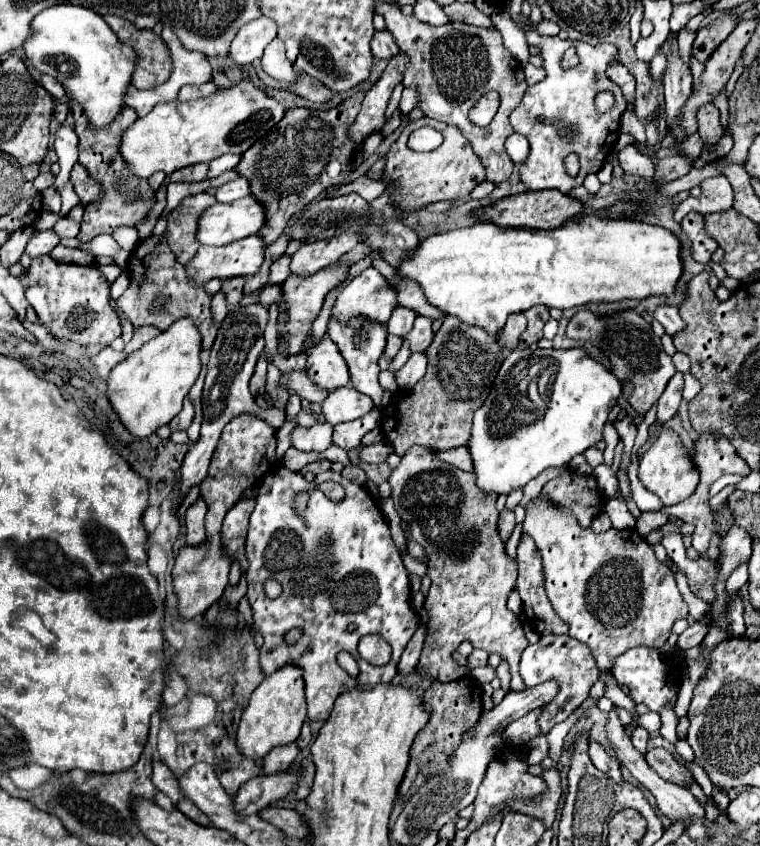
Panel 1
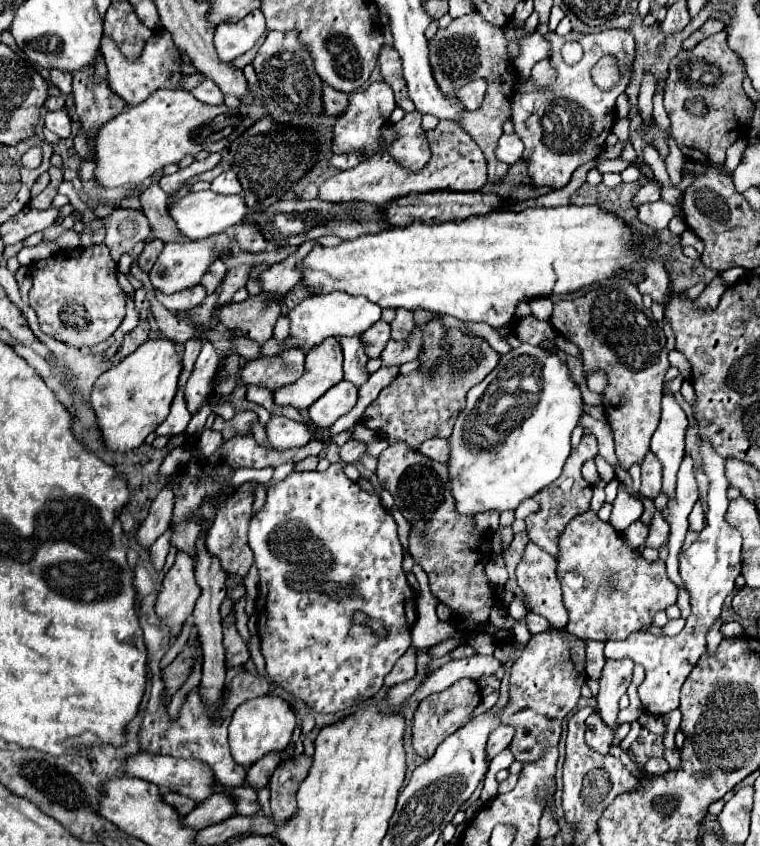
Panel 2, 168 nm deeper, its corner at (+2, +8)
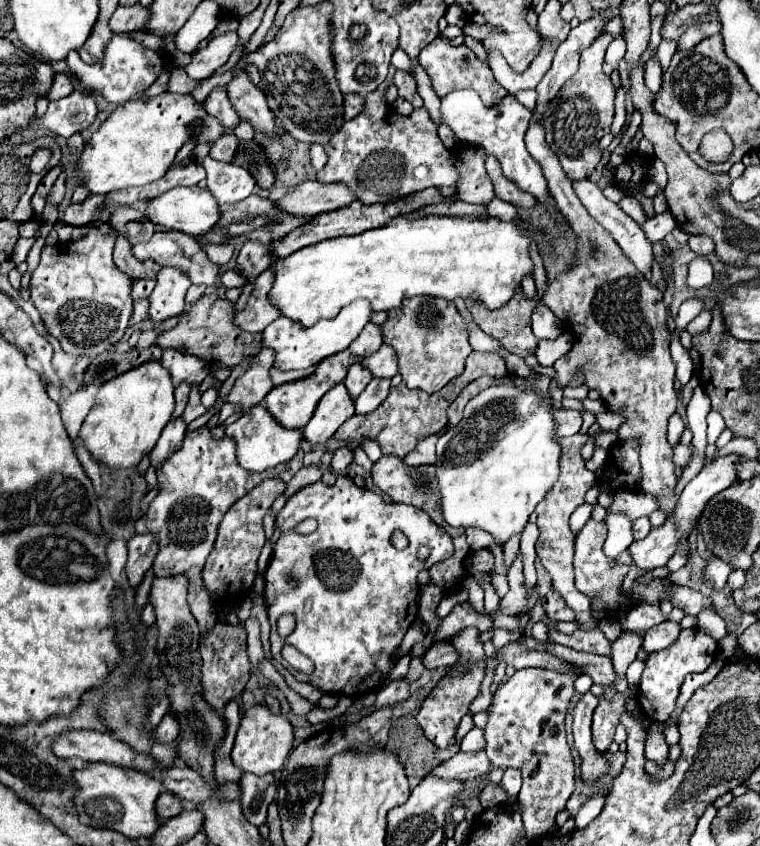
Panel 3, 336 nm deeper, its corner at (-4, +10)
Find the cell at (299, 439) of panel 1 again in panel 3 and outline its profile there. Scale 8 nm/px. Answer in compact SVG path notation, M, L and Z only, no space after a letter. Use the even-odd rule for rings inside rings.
M255 405L247 415L239 417L235 423L225 427L225 435L233 437L237 441L237 459L241 467L247 471L265 471L279 463L285 463L293 459L293 455L299 451L299 443L303 439L301 429L287 429L281 423L277 423L269 411L263 405Z

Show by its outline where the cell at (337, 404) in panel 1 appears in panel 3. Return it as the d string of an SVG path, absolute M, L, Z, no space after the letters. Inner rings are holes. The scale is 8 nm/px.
M339 383L323 395L311 421L303 427L303 435L311 443L325 443L353 415L353 399L351 395L347 395L347 387Z

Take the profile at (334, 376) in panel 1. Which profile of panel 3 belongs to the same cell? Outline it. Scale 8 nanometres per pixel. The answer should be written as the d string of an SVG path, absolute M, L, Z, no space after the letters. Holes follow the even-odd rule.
M339 351L339 355L331 355L331 359L323 359L323 363L319 363L317 371L305 379L299 379L299 381L291 381L291 383L283 383L279 387L273 387L267 397L263 399L265 401L265 407L267 411L279 419L279 423L283 427L303 427L307 425L307 421L313 417L313 411L319 403L319 399L331 389L335 387L337 383L341 383L345 377L347 377L347 369L349 369L349 361L351 361L351 353L349 351Z

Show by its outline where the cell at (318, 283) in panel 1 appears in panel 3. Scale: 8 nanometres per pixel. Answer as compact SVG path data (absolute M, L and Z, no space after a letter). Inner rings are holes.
M203 295L197 303L191 305L189 313L183 313L179 323L161 333L157 337L157 345L165 347L173 347L179 349L181 345L187 349L189 355L197 355L205 361L219 359L223 361L223 365L237 365L241 363L243 357L247 355L257 355L263 349L263 333L247 333L241 327L235 327L235 303L227 301L227 299L219 299L217 295Z

